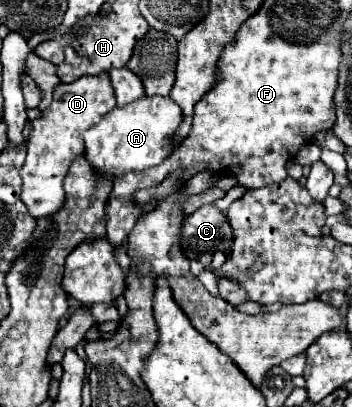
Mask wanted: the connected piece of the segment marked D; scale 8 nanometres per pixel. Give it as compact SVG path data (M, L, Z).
M108 74L84 76L70 84L58 84L54 90L52 104L42 112L40 118L32 120L32 134L28 138L26 162L20 170L22 176L22 202L28 206L34 218L48 218L64 206L64 188L62 182L68 174L70 164L84 152L82 134L100 122L116 106L114 90L110 86Z

